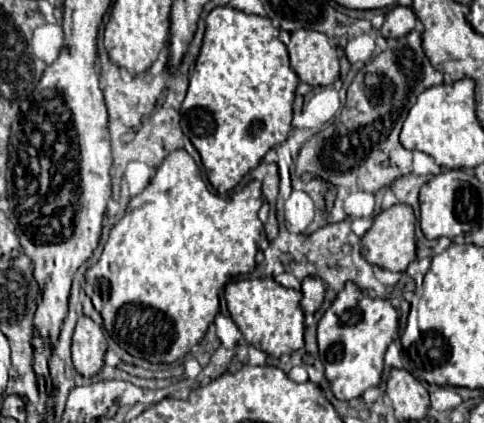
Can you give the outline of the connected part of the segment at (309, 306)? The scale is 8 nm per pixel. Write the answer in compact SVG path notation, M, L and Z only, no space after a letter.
M308 276L302 280L302 310L304 312L316 312L324 300L324 282L318 280L318 276Z

